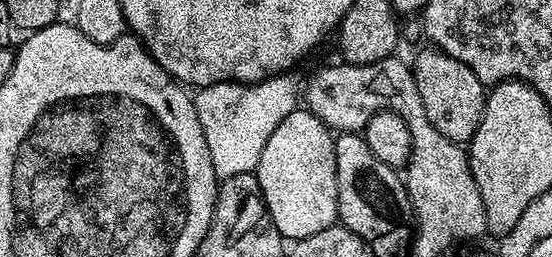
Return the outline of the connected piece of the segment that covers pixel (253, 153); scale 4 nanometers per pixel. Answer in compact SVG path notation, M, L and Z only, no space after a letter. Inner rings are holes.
M293 73L275 74L263 82L217 82L201 87L193 95L196 116L200 116L200 128L204 128L204 140L208 140L208 152L212 156L212 168L219 179L240 176L257 171L260 152L268 144L268 136L276 132L280 120L300 106L300 82Z

